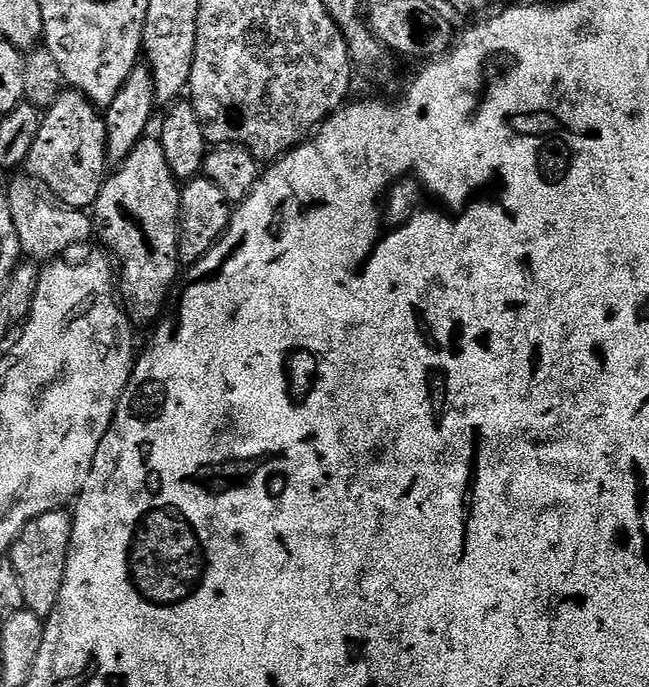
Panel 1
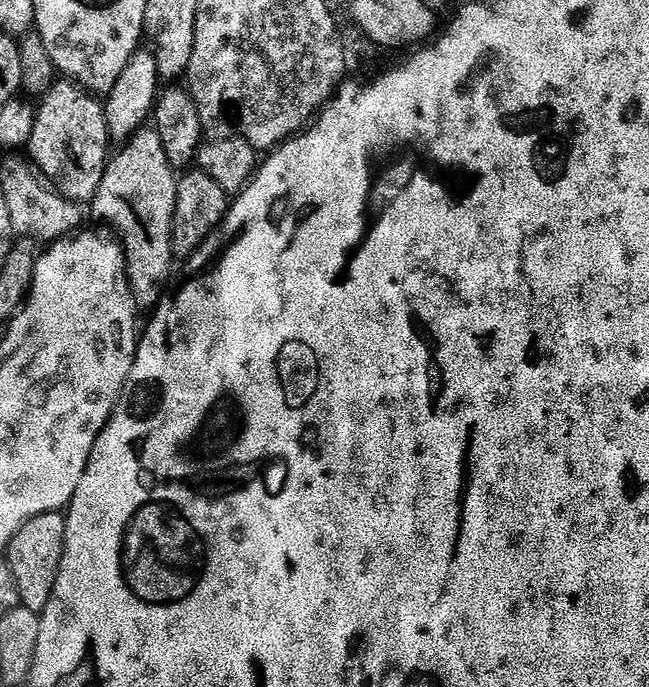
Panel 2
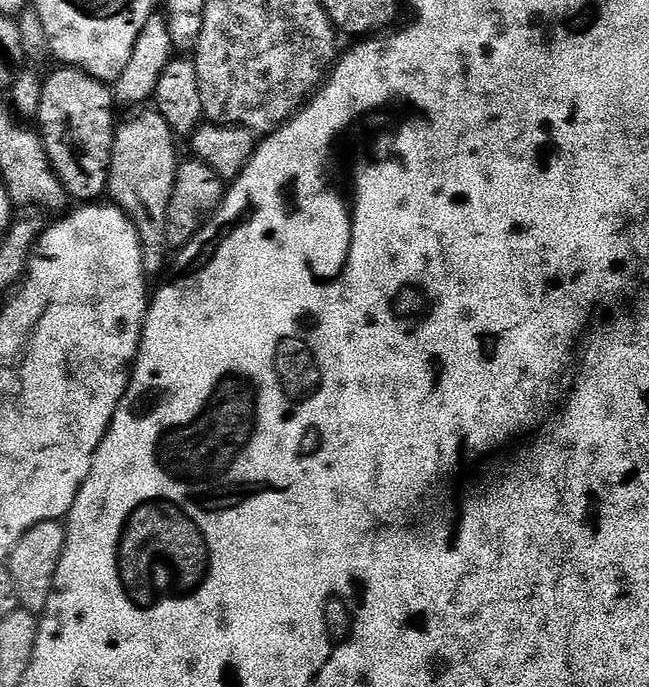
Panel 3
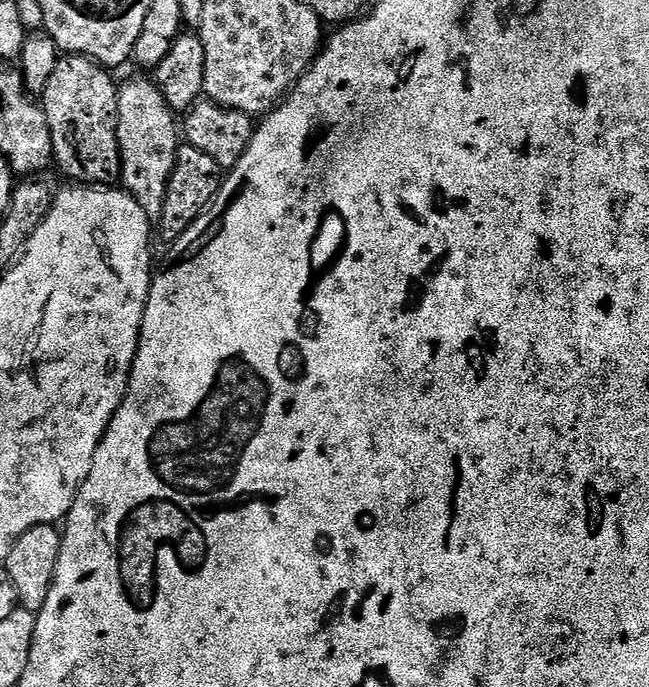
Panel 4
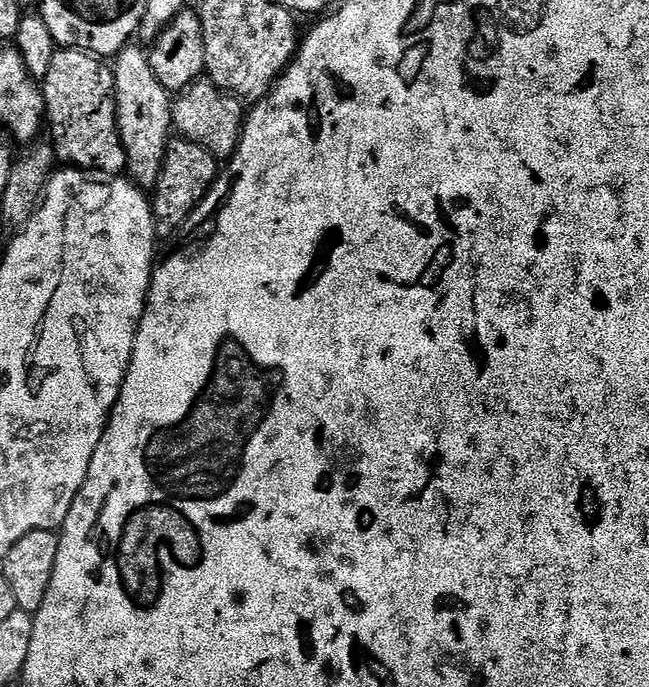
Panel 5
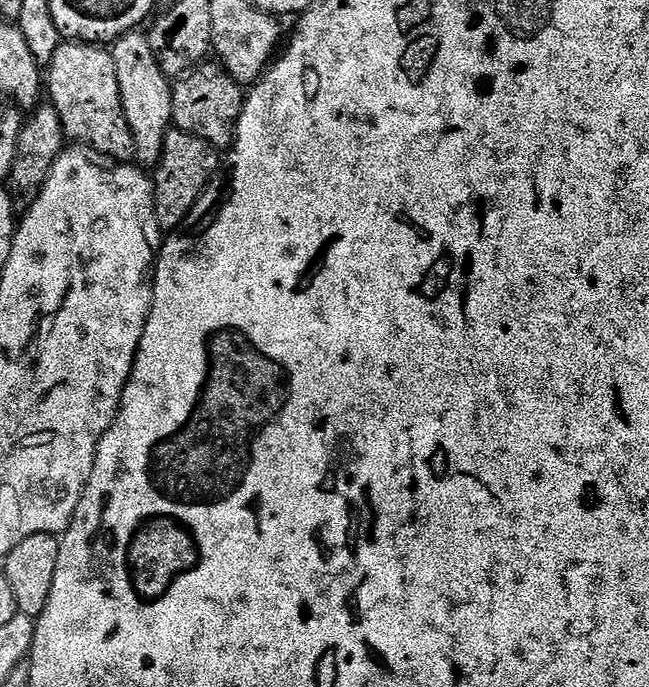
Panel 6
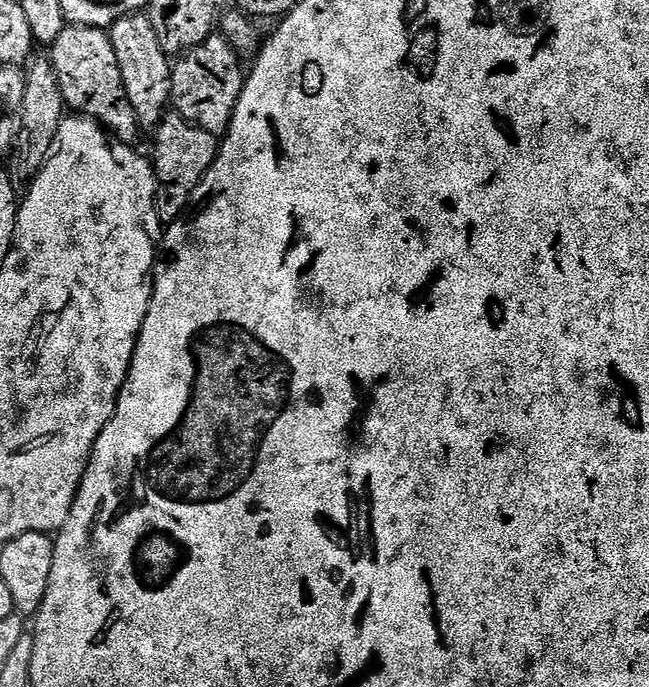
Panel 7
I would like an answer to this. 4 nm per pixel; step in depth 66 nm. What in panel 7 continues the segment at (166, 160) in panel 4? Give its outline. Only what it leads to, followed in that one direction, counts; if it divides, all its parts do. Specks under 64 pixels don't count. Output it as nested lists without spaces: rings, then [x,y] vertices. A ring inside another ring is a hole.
[[[144,14],[124,16],[112,25],[110,35],[114,54],[118,58],[118,66],[122,70],[124,89],[132,109],[136,111],[137,121],[141,125],[159,124],[170,104],[172,82],[170,56],[158,42],[158,34],[152,28],[152,20],[144,17]]]

